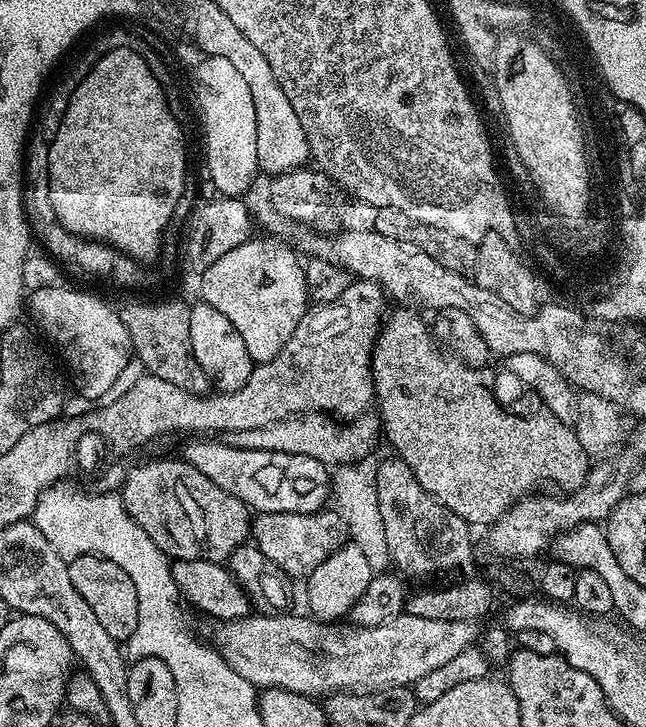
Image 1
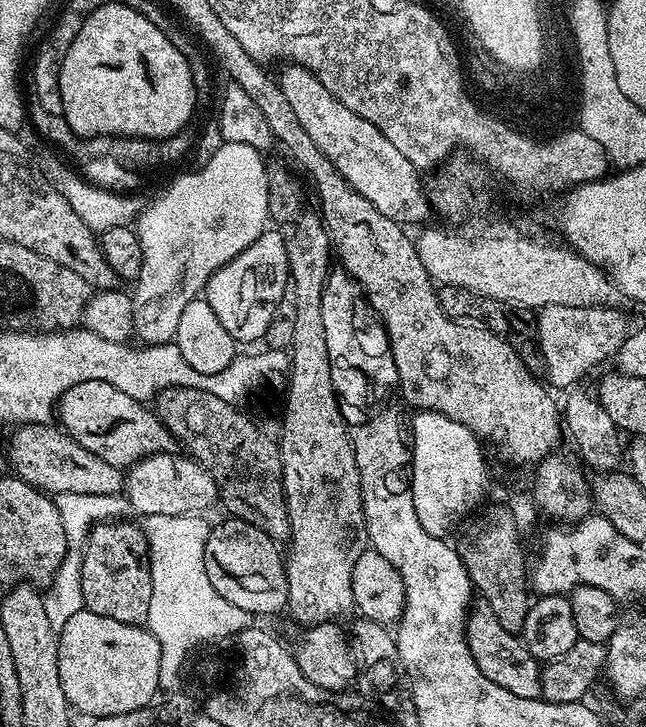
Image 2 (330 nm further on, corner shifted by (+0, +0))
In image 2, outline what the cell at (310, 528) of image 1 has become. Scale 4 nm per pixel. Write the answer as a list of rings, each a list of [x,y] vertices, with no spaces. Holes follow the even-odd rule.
[[[175,451],[155,452],[153,456],[142,457],[127,469],[123,491],[128,492],[133,510],[140,512],[141,517],[154,514],[191,516],[203,513],[203,508],[217,503],[216,479],[191,456],[176,455]]]

